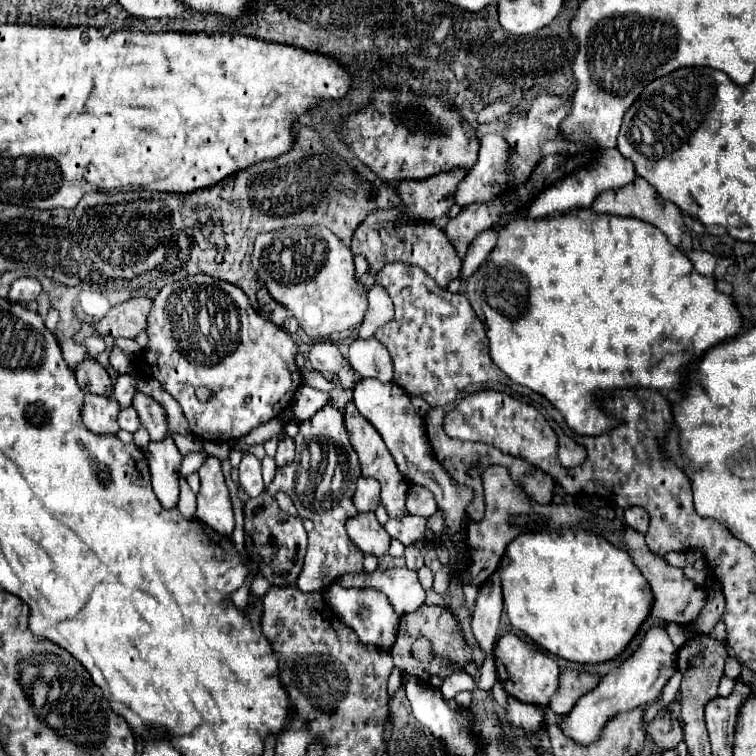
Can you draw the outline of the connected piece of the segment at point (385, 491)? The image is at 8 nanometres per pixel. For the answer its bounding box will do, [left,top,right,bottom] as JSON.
[344,401,410,517]

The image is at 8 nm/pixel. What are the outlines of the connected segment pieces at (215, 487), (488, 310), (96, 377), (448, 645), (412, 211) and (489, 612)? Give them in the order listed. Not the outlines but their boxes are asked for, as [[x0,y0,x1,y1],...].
[[196,457,234,537],[468,209,744,435],[74,357,112,395],[390,605,472,689],[398,169,466,221],[472,573,504,657]]

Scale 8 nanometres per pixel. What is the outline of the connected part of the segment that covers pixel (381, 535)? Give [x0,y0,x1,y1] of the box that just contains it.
[346,513,390,557]

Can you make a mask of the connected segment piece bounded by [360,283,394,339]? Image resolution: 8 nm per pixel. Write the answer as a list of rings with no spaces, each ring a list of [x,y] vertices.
[[[374,283],[368,289],[368,313],[364,323],[360,325],[360,339],[368,339],[374,337],[374,333],[388,321],[392,321],[394,315],[394,305],[390,295],[384,291],[384,287],[380,287],[380,283]]]

